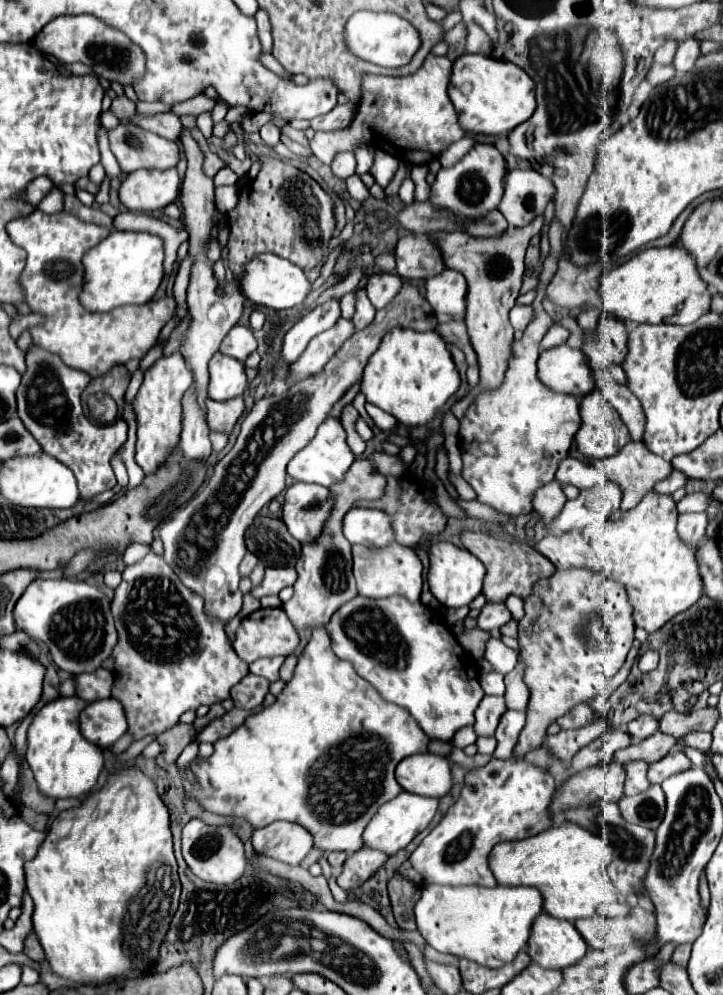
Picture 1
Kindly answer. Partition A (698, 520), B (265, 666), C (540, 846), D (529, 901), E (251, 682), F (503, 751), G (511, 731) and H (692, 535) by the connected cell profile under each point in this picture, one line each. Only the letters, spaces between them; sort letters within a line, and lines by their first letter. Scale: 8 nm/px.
A H
B
C
D
E
F G

